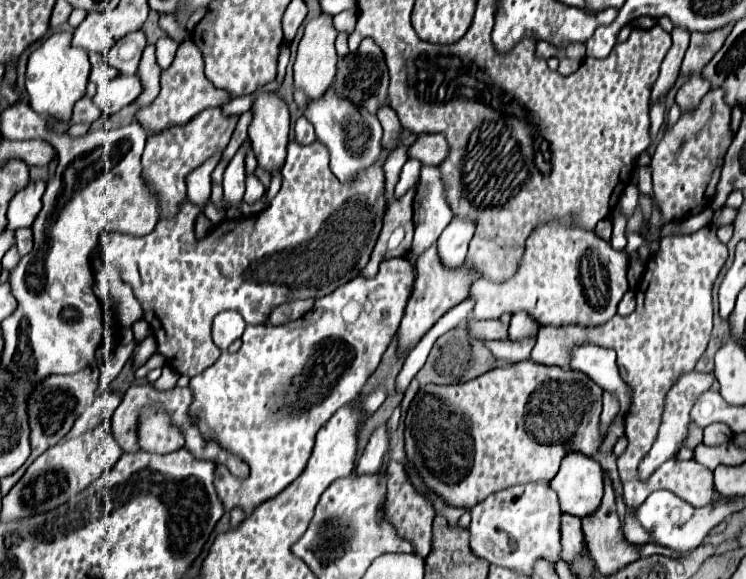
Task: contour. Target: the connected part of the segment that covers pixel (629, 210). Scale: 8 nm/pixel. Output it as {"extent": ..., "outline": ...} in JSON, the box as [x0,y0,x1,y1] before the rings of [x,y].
{"extent":[618,185,640,217],"outline":[[[628,185],[628,187],[624,189],[618,205],[622,207],[622,213],[624,213],[626,217],[630,217],[630,215],[634,213],[634,207],[638,205],[638,195],[640,195],[640,193],[638,193],[638,189],[636,189],[634,185]]]}

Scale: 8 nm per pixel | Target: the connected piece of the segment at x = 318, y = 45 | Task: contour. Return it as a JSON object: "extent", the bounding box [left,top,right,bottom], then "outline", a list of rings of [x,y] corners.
{"extent":[294,13,338,99],"outline":[[[322,13],[306,23],[302,41],[298,45],[296,63],[294,63],[294,89],[302,89],[310,99],[318,99],[320,93],[324,93],[328,89],[328,85],[332,85],[332,81],[334,81],[336,59],[338,59],[336,49],[334,49],[336,35],[338,35],[338,31],[334,29],[330,15]]]}

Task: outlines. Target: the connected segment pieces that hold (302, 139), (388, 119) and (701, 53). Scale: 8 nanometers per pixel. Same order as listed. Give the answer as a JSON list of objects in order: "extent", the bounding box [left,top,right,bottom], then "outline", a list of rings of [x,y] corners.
[{"extent":[294,117,316,145],"outline":[[[300,117],[298,121],[296,121],[296,125],[294,125],[294,139],[296,139],[296,143],[300,143],[300,145],[310,145],[310,143],[314,143],[316,141],[316,135],[314,135],[314,127],[310,125],[310,121],[306,119],[306,117]]]},{"extent":[378,105,402,151],"outline":[[[382,105],[380,113],[378,113],[378,119],[380,119],[382,129],[384,129],[382,145],[388,147],[390,151],[396,149],[396,145],[400,143],[400,137],[402,137],[402,125],[400,125],[396,113],[390,109],[390,105]]]},{"extent":[680,29,730,75],"outline":[[[716,29],[712,33],[692,33],[690,47],[686,51],[686,57],[682,61],[680,75],[690,75],[690,73],[700,73],[700,69],[714,57],[716,49],[720,49],[728,37],[730,29]]]}]

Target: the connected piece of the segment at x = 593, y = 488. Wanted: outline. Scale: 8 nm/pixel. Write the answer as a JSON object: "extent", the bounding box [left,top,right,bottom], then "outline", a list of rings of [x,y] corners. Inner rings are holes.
{"extent":[550,453,604,519],"outline":[[[568,453],[560,465],[558,475],[550,481],[550,487],[560,497],[562,513],[584,519],[600,507],[604,495],[602,469],[592,457]]]}

